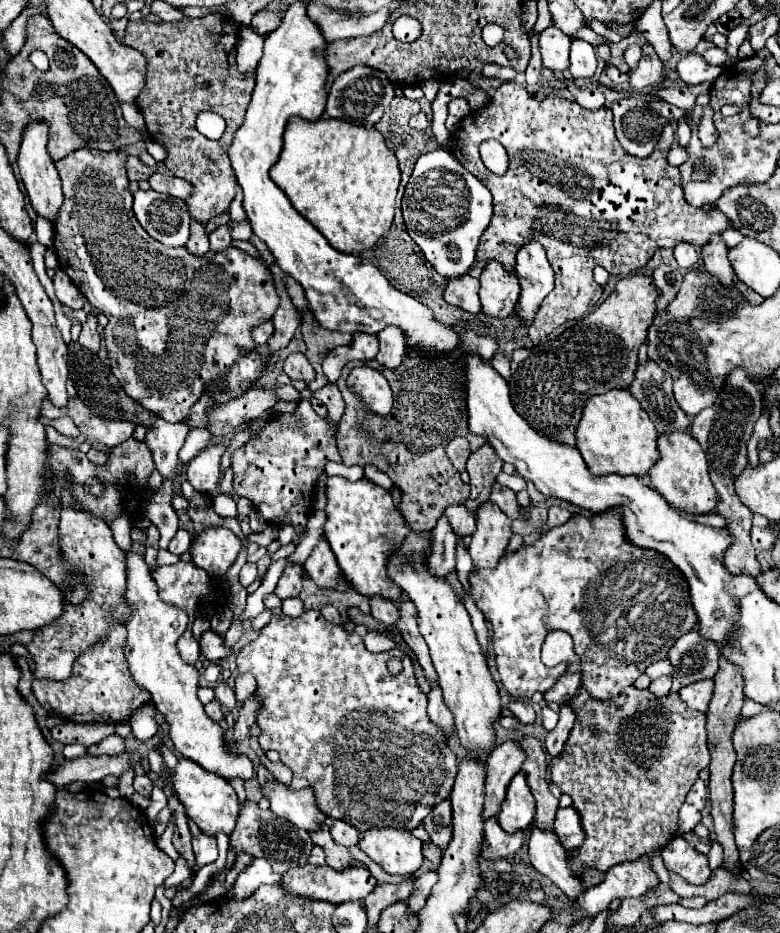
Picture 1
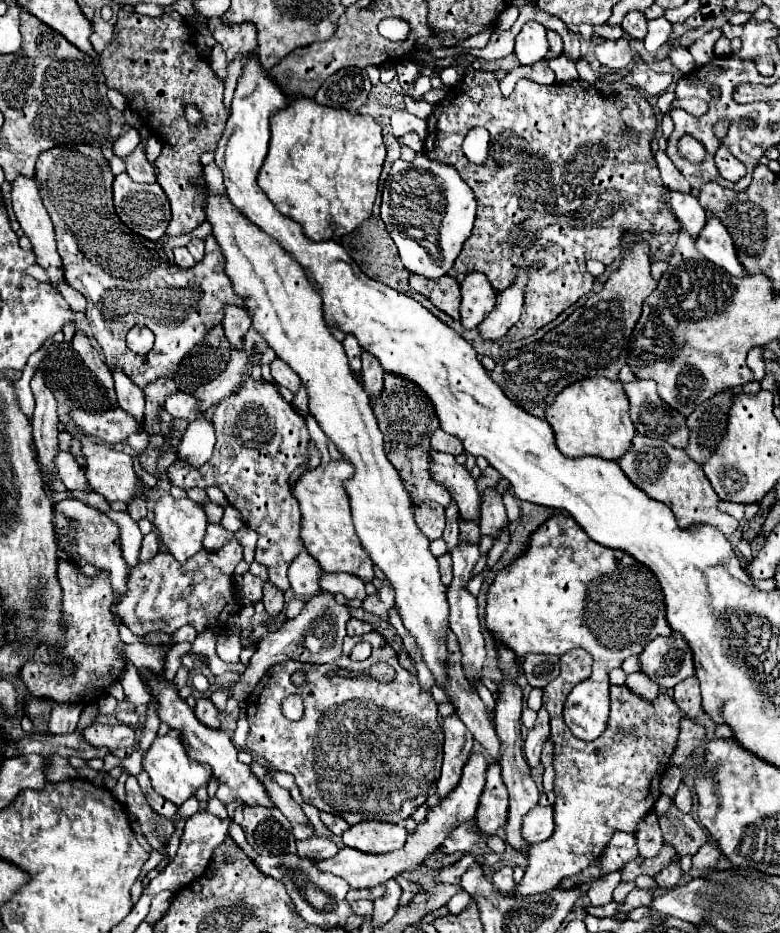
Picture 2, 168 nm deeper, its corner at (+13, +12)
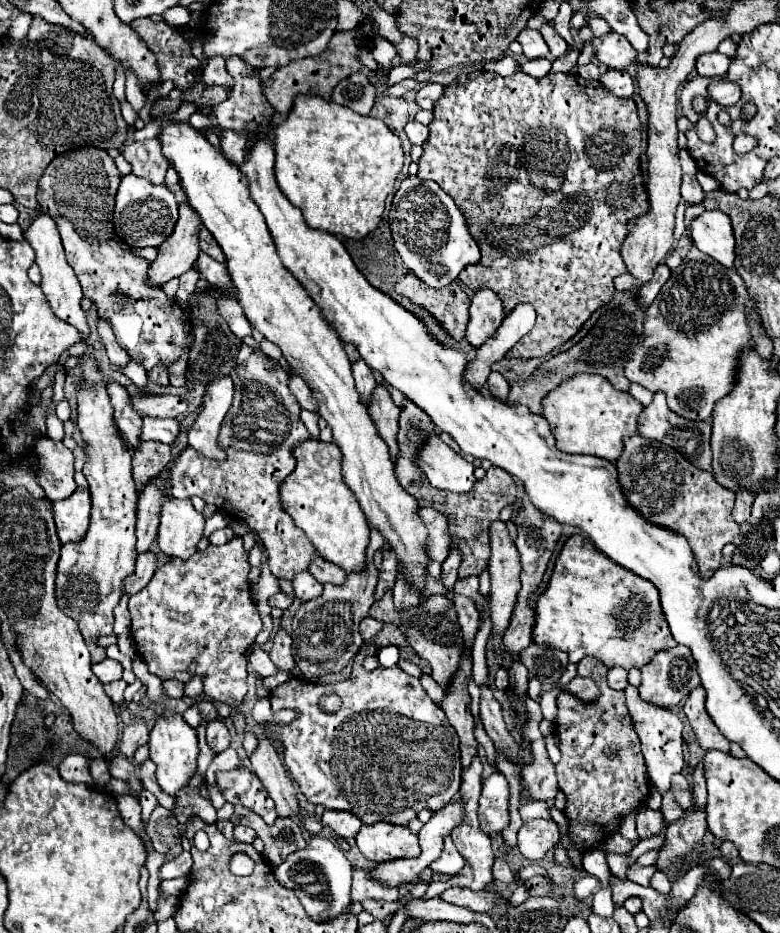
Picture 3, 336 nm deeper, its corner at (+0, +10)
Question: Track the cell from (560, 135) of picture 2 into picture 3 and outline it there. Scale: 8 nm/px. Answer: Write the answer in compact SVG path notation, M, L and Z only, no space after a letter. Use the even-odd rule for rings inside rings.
M472 71L468 75L468 81L464 85L450 83L444 87L444 95L434 105L434 119L428 125L430 137L424 143L424 155L420 157L420 169L418 177L436 181L454 201L458 201L460 209L466 213L470 233L480 243L480 261L476 265L468 265L460 273L460 281L466 283L472 291L478 291L480 287L490 287L498 293L498 297L504 303L506 313L514 309L518 303L530 303L536 309L536 325L530 333L526 333L510 353L508 357L544 357L554 347L560 347L564 341L568 341L576 331L584 325L584 321L604 303L608 303L614 295L614 277L626 273L626 265L622 261L620 248L626 239L626 223L630 219L638 219L650 211L648 191L642 183L642 171L640 171L640 143L642 143L642 123L638 119L638 109L634 99L618 99L614 97L600 81L586 81L580 75L568 75L568 73L548 73L542 79L530 77L522 71L500 77L498 73L490 71Z

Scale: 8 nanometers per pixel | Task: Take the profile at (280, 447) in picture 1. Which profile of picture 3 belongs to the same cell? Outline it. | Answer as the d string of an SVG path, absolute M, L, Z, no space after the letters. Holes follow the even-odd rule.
M242 345L232 381L234 403L220 429L220 445L228 457L224 461L206 459L188 445L170 467L170 493L178 499L198 495L206 503L214 503L226 513L232 513L230 517L244 521L264 541L270 571L278 579L292 581L296 573L308 569L316 553L302 529L286 513L280 501L280 487L296 465L292 449L308 441L310 433L300 419L298 401L288 389L288 371L272 367L260 349Z

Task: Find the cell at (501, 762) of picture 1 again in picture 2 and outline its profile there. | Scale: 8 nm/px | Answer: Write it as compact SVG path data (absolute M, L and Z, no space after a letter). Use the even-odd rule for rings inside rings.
M481 753L471 755L469 761L463 767L461 783L457 783L457 789L453 789L445 799L439 799L435 805L429 807L429 819L425 819L425 823L417 825L415 833L411 833L407 837L405 849L393 851L393 853L385 853L385 855L365 855L363 851L343 847L343 849L339 849L339 853L335 857L317 863L319 869L327 871L327 873L333 873L337 877L343 877L349 883L349 887L353 887L353 889L377 887L377 885L387 883L389 879L395 879L399 873L415 871L425 861L427 855L431 855L431 853L435 853L439 849L439 845L443 843L445 835L449 835L449 831L453 831L461 823L465 823L465 821L475 817L475 811L477 811L477 805L479 805L479 797L481 797L483 785L485 785L485 771L487 771L485 757Z

